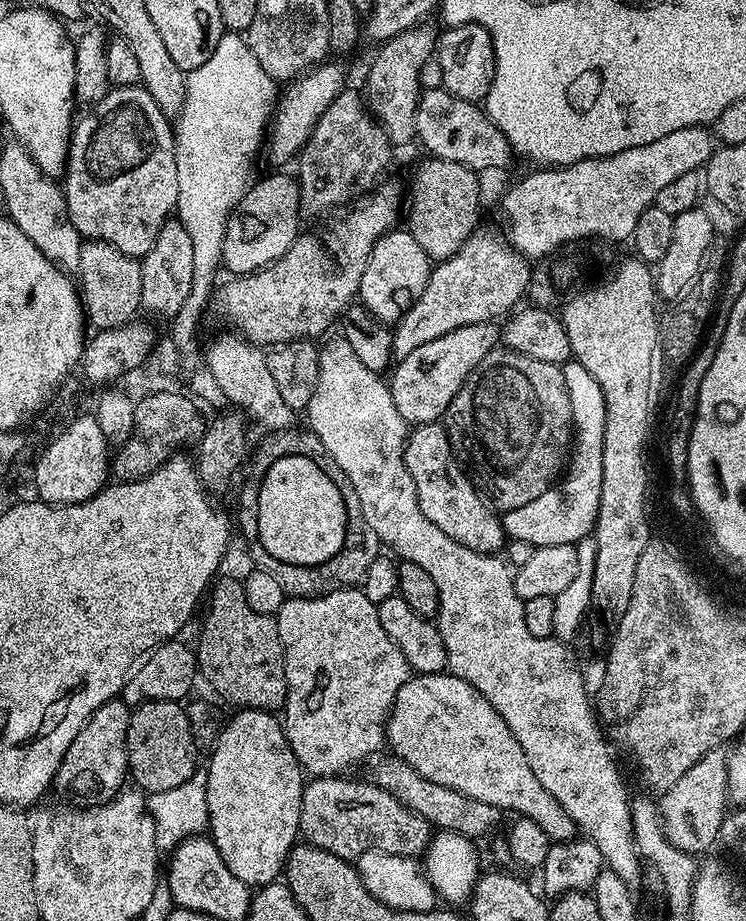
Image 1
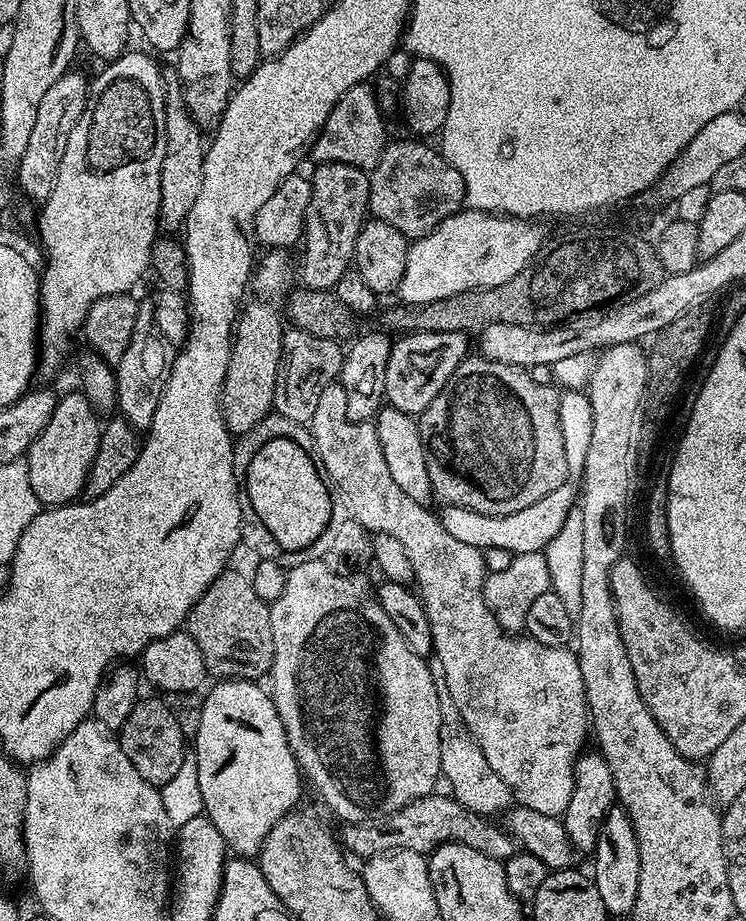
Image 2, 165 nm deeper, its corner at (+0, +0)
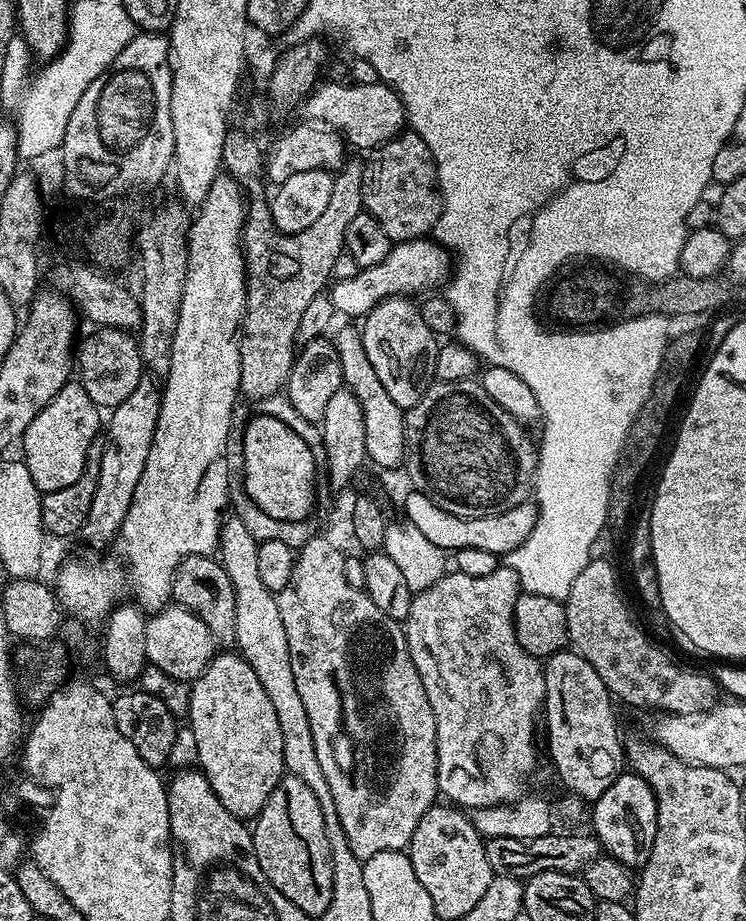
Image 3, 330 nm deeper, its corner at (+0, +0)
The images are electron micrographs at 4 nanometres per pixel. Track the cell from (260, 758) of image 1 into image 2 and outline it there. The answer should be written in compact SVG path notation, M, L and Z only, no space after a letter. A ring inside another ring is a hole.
M220 680L207 689L202 706L202 722L194 738L198 787L202 790L204 815L218 828L227 844L227 851L240 858L259 857L260 847L266 842L270 830L287 812L293 811L300 800L302 773L296 765L282 718L274 706L271 695L250 680Z

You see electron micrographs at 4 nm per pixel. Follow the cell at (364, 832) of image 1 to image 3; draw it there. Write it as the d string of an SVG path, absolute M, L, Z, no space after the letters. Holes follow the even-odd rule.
M553 830L544 837L538 838L512 838L512 837L490 837L485 839L486 862L490 862L493 873L498 876L518 876L527 878L534 874L543 872L570 872L573 874L583 873L584 867L594 862L596 856L601 855L602 849L595 835L588 836L559 836L559 831Z

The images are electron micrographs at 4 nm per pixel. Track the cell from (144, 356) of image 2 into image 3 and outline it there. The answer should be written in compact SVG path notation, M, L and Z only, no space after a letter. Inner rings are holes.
M141 379L134 392L118 407L111 409L106 420L106 431L103 433L104 449L102 450L102 466L98 470L98 482L94 490L94 502L90 502L90 514L87 522L80 527L79 539L84 539L92 548L100 548L115 540L120 526L134 498L134 490L138 486L138 478L142 478L142 470L146 470L146 458L150 454L150 446L154 442L154 430L158 426L160 413L161 389Z

